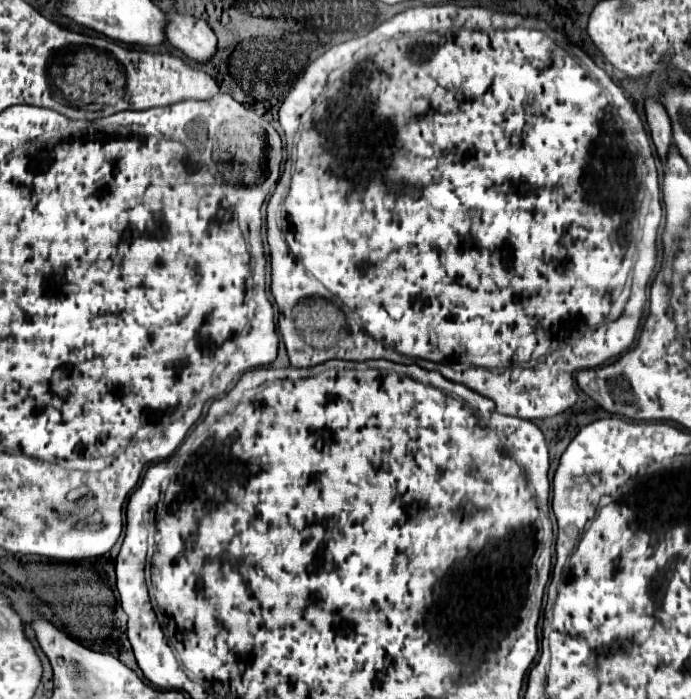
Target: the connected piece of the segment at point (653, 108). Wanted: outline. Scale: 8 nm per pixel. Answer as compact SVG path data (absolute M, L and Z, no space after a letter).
M646 99L644 103L644 111L646 111L646 121L650 127L650 135L652 141L658 149L658 155L662 157L662 163L666 161L666 153L668 147L672 143L672 127L670 127L670 117L666 113L666 109L662 107L662 103L654 101L654 99Z

